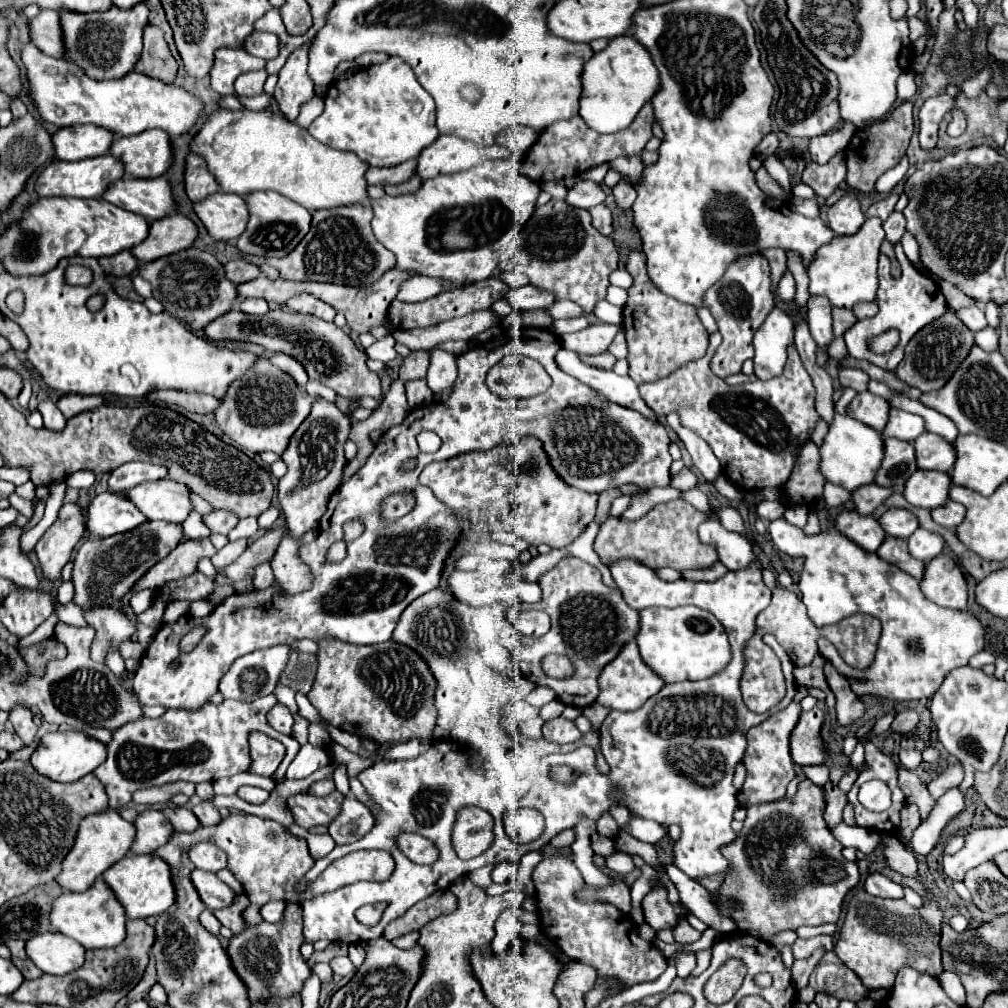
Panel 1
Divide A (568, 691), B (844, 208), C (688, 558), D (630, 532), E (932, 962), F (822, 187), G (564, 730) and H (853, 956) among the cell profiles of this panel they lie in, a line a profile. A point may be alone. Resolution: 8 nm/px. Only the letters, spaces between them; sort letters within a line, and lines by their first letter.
A
B
C D
E H
F
G

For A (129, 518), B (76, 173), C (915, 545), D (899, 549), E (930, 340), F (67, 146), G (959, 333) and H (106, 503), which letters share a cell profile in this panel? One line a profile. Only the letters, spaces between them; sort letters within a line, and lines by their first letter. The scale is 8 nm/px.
A H
B
C
D
E G
F

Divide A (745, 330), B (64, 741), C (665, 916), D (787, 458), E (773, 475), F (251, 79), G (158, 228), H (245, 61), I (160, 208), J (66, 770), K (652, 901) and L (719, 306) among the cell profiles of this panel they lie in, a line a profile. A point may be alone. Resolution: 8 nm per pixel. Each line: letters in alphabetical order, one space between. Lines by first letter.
A L
B J
C K
D E
F
G
H
I

